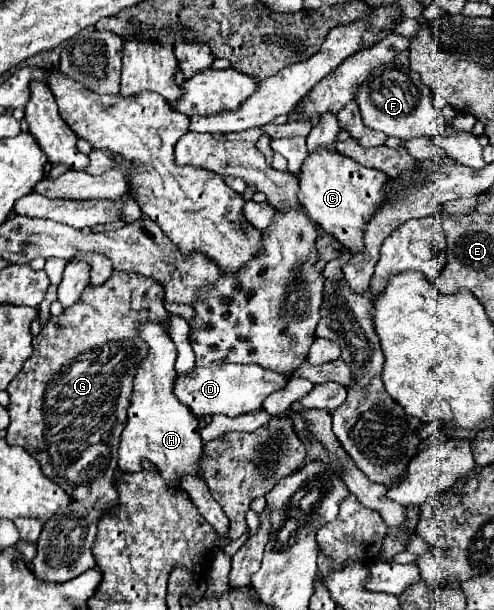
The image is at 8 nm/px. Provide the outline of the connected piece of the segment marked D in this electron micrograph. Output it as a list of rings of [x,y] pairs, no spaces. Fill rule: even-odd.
[[[222,364],[214,368],[194,368],[194,372],[186,378],[176,378],[174,396],[184,402],[196,418],[206,414],[226,414],[226,416],[242,416],[262,408],[262,402],[272,392],[284,390],[288,378],[274,370],[262,368],[258,364]]]

